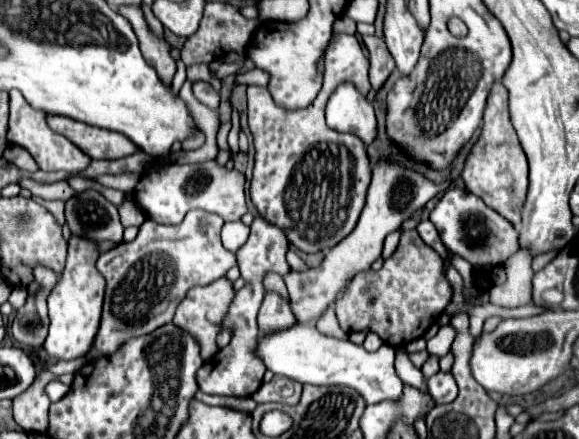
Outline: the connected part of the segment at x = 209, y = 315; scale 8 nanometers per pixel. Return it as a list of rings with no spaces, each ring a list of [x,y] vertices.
[[[222,277],[218,281],[212,281],[210,285],[204,285],[204,287],[192,287],[188,293],[186,293],[186,299],[180,301],[180,305],[176,307],[176,313],[174,313],[174,323],[192,333],[198,341],[200,341],[200,347],[202,347],[202,357],[204,359],[210,359],[218,349],[216,349],[216,335],[220,331],[220,321],[222,317],[226,315],[228,311],[228,305],[234,297],[234,289],[232,289],[232,283]]]

